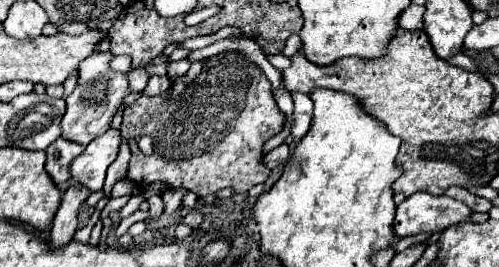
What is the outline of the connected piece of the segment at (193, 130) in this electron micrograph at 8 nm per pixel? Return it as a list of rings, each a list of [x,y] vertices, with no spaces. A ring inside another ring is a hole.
[[[235,52],[213,56],[211,62],[207,62],[205,66],[207,68],[203,68],[197,80],[185,88],[183,96],[171,100],[167,100],[167,92],[155,98],[141,96],[123,110],[121,136],[127,138],[131,146],[127,178],[135,182],[141,190],[151,186],[153,182],[161,182],[167,188],[193,190],[197,196],[215,194],[223,188],[231,188],[233,194],[245,194],[255,184],[261,184],[271,176],[271,170],[263,164],[263,144],[271,136],[279,134],[285,124],[285,116],[277,108],[275,98],[271,94],[271,82],[261,72],[261,68],[257,68],[257,64]],[[143,134],[153,138],[151,156],[145,156],[135,144],[135,138]]]

